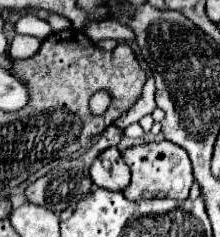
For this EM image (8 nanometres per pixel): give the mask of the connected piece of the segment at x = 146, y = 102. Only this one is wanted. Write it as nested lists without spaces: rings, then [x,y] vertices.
[[[151,76],[146,80],[146,84],[144,84],[144,90],[142,90],[142,96],[138,98],[138,102],[124,114],[124,116],[120,116],[114,124],[116,126],[120,126],[120,128],[126,128],[126,126],[130,126],[130,124],[134,124],[134,122],[138,122],[142,116],[146,116],[146,114],[152,114],[154,110],[156,110],[156,101],[155,101],[155,80]]]

